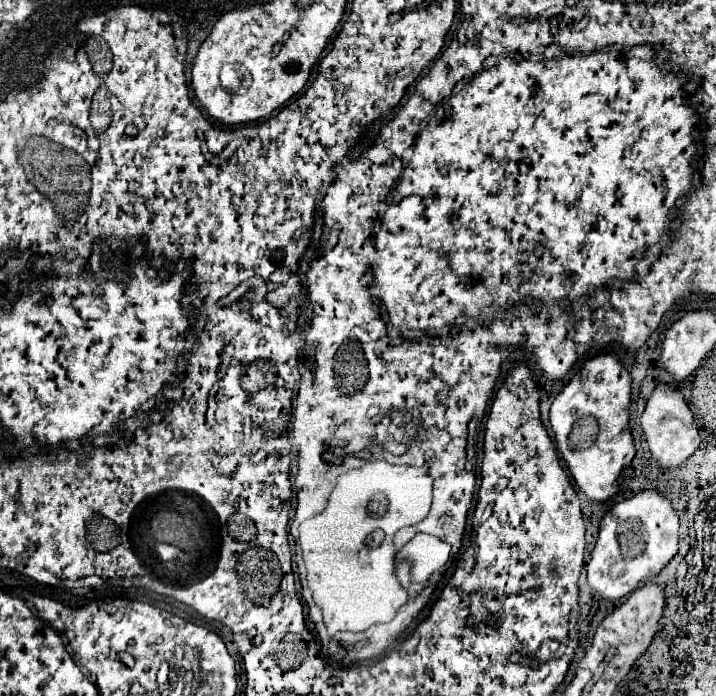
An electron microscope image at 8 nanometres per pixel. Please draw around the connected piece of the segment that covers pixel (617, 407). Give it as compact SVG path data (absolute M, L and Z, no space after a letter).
M598 353L584 361L582 369L564 385L550 407L550 425L556 448L566 461L576 485L592 501L608 501L614 497L620 487L618 479L622 471L628 469L634 459L634 439L628 425L630 383L630 373L616 353Z

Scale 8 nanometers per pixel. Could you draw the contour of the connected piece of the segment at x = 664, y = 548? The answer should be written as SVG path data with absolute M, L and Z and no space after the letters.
M646 489L646 491L638 491L634 493L630 499L622 499L618 501L600 521L600 531L598 531L598 539L592 551L592 557L586 565L588 571L588 585L600 593L604 599L608 601L616 601L616 599L624 599L628 597L640 583L654 579L660 569L676 555L678 551L678 515L672 507L672 503L660 495L654 489Z

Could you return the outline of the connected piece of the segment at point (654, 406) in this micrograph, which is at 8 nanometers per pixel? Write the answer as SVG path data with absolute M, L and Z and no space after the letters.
M658 383L652 391L646 409L642 413L642 431L648 441L648 447L652 451L652 457L660 463L660 467L680 467L700 445L698 427L694 423L692 411L688 403L684 401L682 393L676 387L670 387L668 383Z

